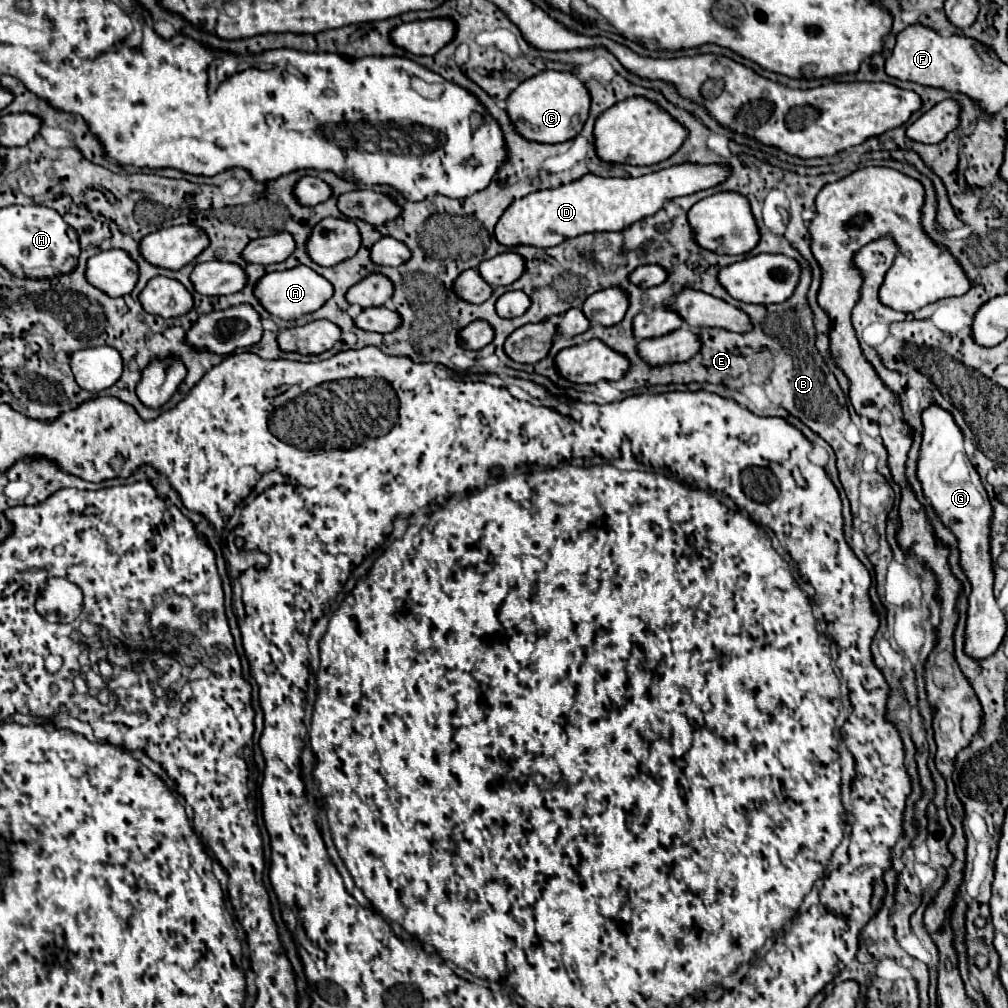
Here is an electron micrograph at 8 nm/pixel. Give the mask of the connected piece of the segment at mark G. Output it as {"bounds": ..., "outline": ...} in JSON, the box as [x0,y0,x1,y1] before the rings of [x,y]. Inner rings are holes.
{"bounds":[918,404,1006,660],"outline":[[[930,404],[922,412],[924,434],[918,458],[918,480],[922,482],[924,496],[932,502],[934,510],[940,514],[946,528],[950,528],[958,538],[960,564],[972,584],[972,594],[968,598],[968,624],[966,624],[966,654],[980,660],[994,654],[1006,634],[1006,614],[998,606],[992,586],[994,586],[994,564],[990,556],[990,528],[992,528],[992,504],[988,492],[972,464],[962,460],[964,436],[952,414],[938,404]]]}

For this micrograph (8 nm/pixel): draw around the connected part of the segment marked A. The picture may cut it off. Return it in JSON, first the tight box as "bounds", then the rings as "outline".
{"bounds":[256,266,334,320],"outline":[[[296,266],[296,268],[284,270],[284,272],[270,272],[256,286],[256,296],[260,298],[262,306],[270,314],[274,314],[282,320],[296,320],[308,312],[318,310],[332,294],[334,294],[334,286],[324,276],[320,276],[318,272],[314,272],[308,266]]]}

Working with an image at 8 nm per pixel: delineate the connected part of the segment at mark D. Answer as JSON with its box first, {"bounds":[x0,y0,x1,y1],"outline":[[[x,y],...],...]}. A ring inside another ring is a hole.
{"bounds":[494,162,730,248],"outline":[[[684,162],[658,172],[650,172],[638,178],[602,178],[586,174],[570,184],[538,190],[520,200],[514,200],[500,216],[494,236],[504,246],[528,244],[536,248],[558,246],[564,238],[576,238],[586,232],[608,232],[624,230],[630,224],[656,214],[664,202],[678,196],[688,196],[724,182],[730,176],[726,164],[694,164]]]}

